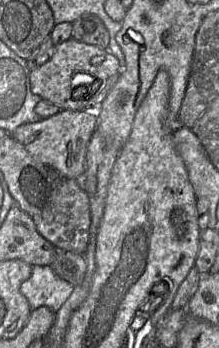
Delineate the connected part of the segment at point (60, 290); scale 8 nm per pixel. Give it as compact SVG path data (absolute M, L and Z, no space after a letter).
M32 265L31 276L21 284L20 291L32 309L47 306L57 313L74 288L60 278L50 265Z

